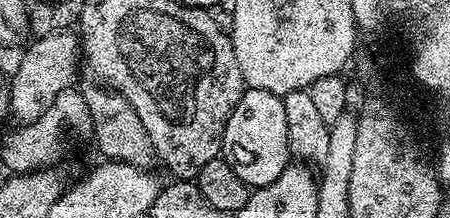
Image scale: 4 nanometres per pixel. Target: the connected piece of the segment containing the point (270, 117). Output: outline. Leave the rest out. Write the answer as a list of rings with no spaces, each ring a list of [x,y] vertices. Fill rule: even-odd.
[[[245,87],[238,106],[230,114],[224,131],[223,151],[230,157],[236,173],[255,190],[274,182],[278,174],[290,163],[288,148],[286,110],[281,97],[270,90]]]

